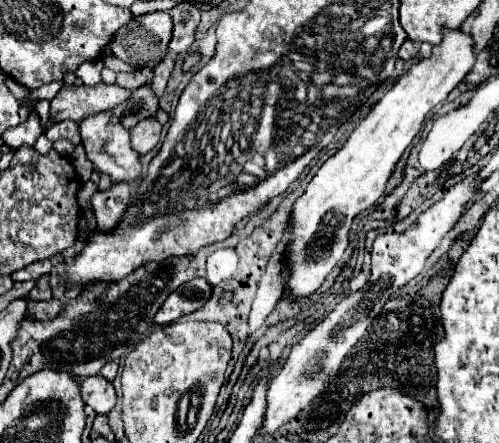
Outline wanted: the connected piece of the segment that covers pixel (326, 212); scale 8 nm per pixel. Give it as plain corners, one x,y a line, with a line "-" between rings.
444,27
442,41
432,47
430,57
422,57
410,65
394,87
374,105
368,117
358,123
342,149
316,171
306,193
294,203
290,219
292,231
286,235
286,247
292,249
286,289
294,297
312,295
338,265
344,249
348,247
352,219
364,209
370,209
384,195
386,181
406,147
422,129
426,115
466,77
474,67
474,61
476,53
472,37
460,29

